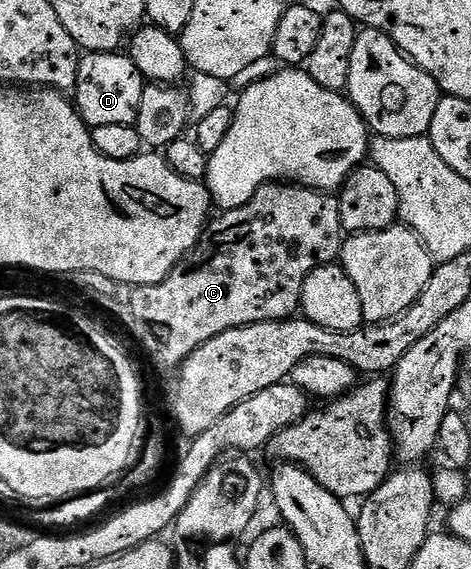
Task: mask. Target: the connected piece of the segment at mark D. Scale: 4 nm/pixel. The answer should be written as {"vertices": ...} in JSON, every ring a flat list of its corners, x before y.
{"vertices":[[124,52,85,53,78,64,78,80,74,91,76,113,89,128,113,124,135,126,146,79,138,72,138,64]]}

